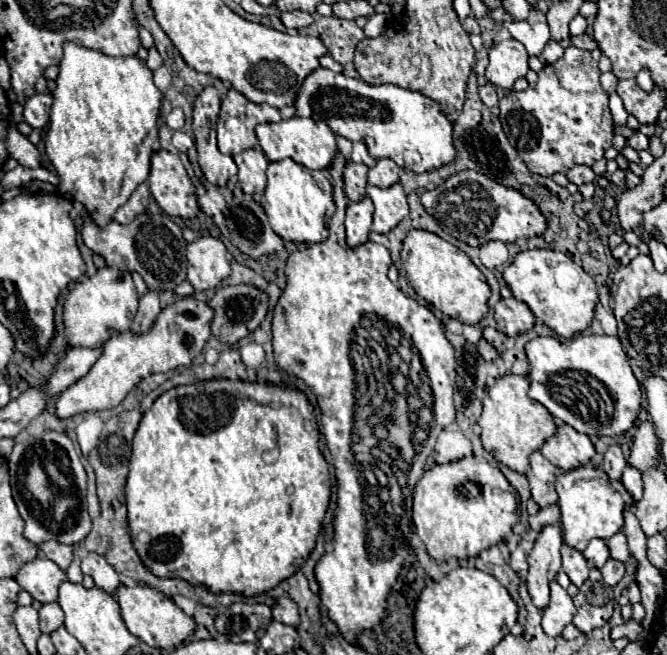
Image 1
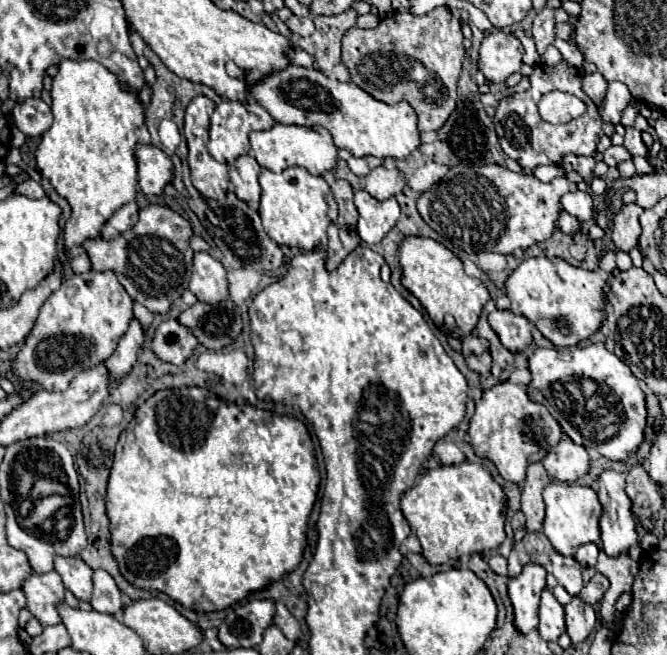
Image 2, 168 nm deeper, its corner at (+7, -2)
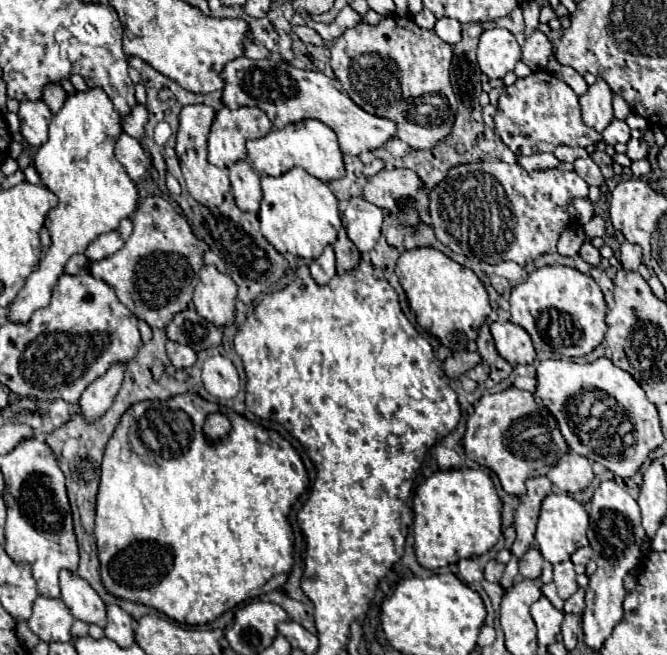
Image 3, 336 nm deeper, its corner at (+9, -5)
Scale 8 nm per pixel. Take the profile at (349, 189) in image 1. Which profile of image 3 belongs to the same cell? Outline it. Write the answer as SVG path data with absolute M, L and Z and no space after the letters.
M341 227L339 235L337 235L337 241L333 245L335 249L335 257L337 257L337 271L343 273L347 269L355 269L359 259L361 259L361 253L357 251L357 247L351 243L351 239L347 237L347 231L345 227Z

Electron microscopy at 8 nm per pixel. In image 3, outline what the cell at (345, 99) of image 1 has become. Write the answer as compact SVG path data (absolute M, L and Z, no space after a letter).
M239 57L239 59L233 59L231 63L227 63L227 67L223 69L223 81L227 83L227 87L223 89L223 103L227 107L231 107L231 109L237 109L237 107L243 107L243 105L259 107L267 113L267 117L271 119L271 123L277 129L283 129L285 125L297 123L297 121L303 121L303 119L317 119L317 121L325 123L327 127L331 127L335 131L335 135L339 139L339 147L345 155L361 155L365 151L375 151L375 149L383 147L387 141L391 141L397 133L395 121L363 111L359 105L355 105L351 101L351 97L345 91L337 89L333 85L333 81L329 77L325 77L321 71L303 71L303 69L297 69L289 63L277 65L271 59L253 61L249 57Z

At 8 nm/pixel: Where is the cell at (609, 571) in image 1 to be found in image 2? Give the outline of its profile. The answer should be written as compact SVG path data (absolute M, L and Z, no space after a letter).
M595 574L591 580L589 580L589 584L585 584L583 586L583 590L579 592L579 596L587 602L587 604L597 604L601 598L603 598L603 594L605 594L605 590L609 588L609 580L603 576L603 574Z

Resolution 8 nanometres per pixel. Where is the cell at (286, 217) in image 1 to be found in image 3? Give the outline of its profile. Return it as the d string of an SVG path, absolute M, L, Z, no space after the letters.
M293 167L291 171L279 177L263 175L261 189L263 189L263 201L259 209L261 233L279 253L315 259L323 253L325 245L335 243L337 231L341 227L339 205L335 195L323 181L309 175L303 167Z

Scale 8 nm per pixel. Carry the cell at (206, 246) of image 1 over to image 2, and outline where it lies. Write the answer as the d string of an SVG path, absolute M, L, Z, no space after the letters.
M197 252L193 260L189 290L197 296L199 302L205 304L219 304L227 300L227 272L223 264L207 252Z

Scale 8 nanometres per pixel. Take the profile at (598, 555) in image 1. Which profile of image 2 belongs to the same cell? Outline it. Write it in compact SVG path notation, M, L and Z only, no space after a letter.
M583 544L583 546L575 552L575 560L577 560L581 566L595 566L597 554L599 554L597 544Z

